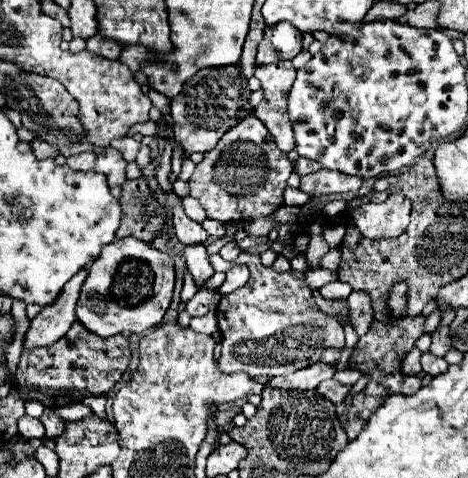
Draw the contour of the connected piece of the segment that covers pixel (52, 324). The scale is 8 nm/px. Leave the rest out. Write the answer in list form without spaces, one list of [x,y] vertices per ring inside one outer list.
[[[87,266],[71,278],[71,284],[63,286],[53,304],[41,308],[41,312],[31,320],[31,326],[25,332],[25,348],[49,346],[69,332],[71,324],[75,322],[75,306],[85,278]]]

